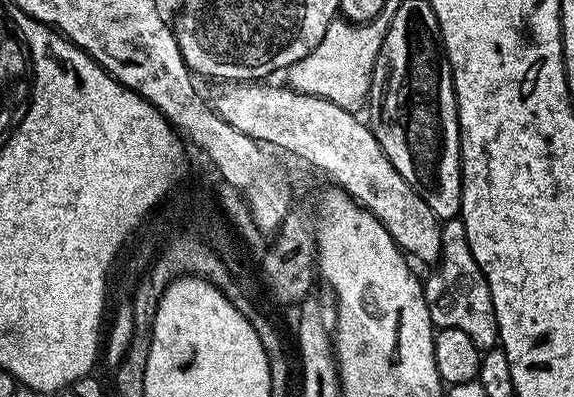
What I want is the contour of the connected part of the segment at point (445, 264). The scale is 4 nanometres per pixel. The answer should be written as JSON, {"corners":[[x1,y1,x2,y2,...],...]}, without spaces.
{"corners":[[460,216,446,220,441,226,441,257,435,268,437,270,423,281,427,307,434,326,437,329,464,331,471,343,475,343,475,347,482,351,494,348,499,338,491,291,479,263,475,263,475,255,471,255,467,231]]}

